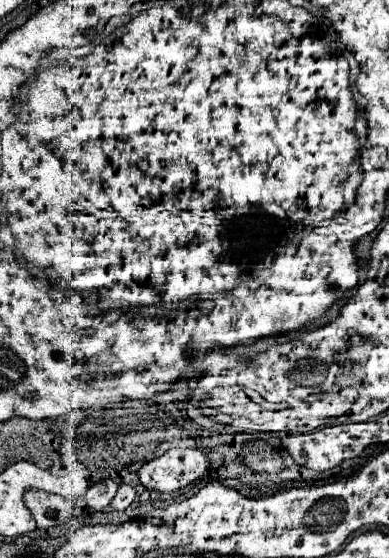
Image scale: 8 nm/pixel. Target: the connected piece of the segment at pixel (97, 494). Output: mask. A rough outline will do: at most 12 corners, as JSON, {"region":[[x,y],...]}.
{"region":[[104,479],[88,489],[86,505],[94,511],[110,507],[118,483]]}

